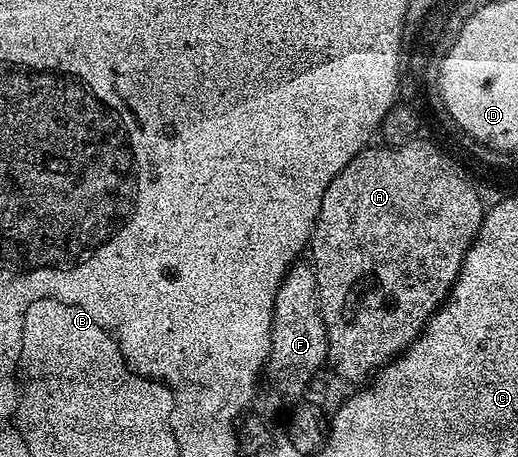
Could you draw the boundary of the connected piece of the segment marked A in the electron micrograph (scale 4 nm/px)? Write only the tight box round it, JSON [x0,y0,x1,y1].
[309,146,484,378]

